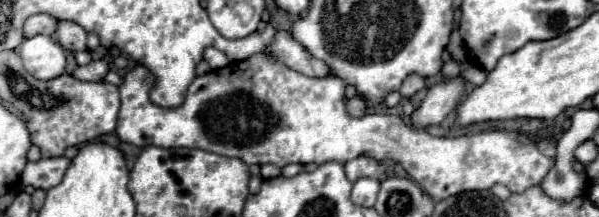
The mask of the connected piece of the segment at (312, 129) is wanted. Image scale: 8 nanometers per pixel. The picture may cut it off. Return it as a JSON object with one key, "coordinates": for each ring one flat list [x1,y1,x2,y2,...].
{"coordinates":[[259,52,247,60,233,62,225,68,213,70,209,74,197,76,187,92,187,98,181,108,165,110,155,106,149,100,151,90,151,72,145,66,135,66,123,76,121,82,121,112,117,118,115,134,133,146,161,146,161,148,201,148,219,156,239,158,245,164,275,164,279,168,287,164,325,164,325,162,349,162,357,156,369,156,375,160,397,160,409,172,409,176,421,184,421,188,433,198,443,200,467,190,489,190,495,184,507,186,511,192,519,194,543,180,543,176,553,168,555,160,547,158,537,150,539,138,553,138,559,134,557,126,539,130,529,144,519,142,521,130,491,130,473,136,459,138,437,138,425,130,415,130,405,124,401,116,389,114,367,114,363,118,351,118,345,110,346,84,337,76,327,78,309,78,281,64,275,56]]}

